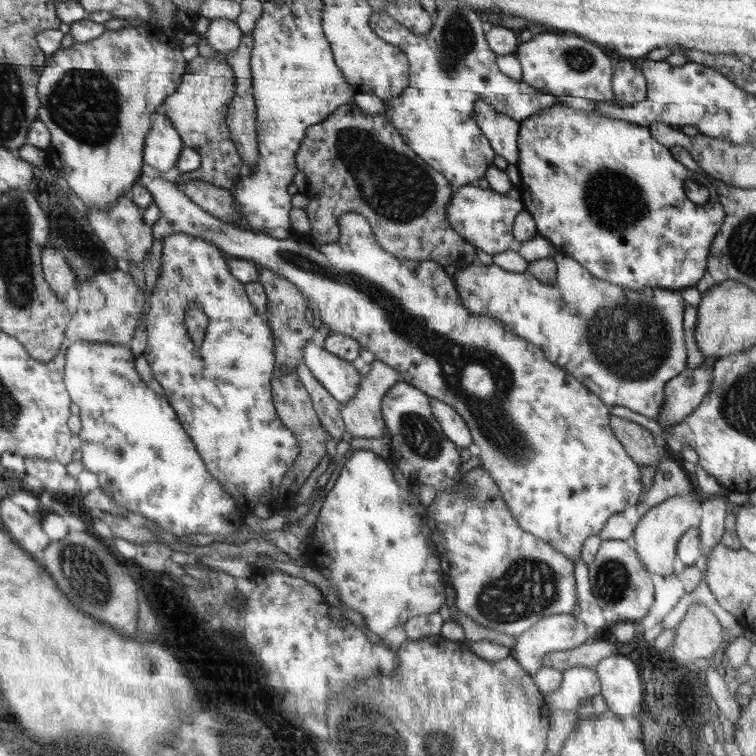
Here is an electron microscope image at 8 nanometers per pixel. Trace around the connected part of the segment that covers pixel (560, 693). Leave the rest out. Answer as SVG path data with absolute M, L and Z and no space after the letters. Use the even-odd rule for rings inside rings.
M567 668L558 689L545 696L546 701L549 700L547 709L550 713L554 709L577 710L587 698L600 695L601 688L599 675L593 668Z

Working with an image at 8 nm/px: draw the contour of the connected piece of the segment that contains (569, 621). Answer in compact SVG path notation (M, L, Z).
M575 613L553 614L544 617L536 625L532 625L526 633L517 637L515 645L510 650L516 650L516 660L520 666L528 673L533 674L541 666L541 658L549 652L558 652L563 650L572 650L580 644L586 643L590 638L588 627L585 622L580 622L575 617Z

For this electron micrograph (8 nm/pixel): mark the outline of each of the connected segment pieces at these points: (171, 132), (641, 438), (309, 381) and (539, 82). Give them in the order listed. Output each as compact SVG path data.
M155 114L151 118L152 134L148 134L148 164L156 168L158 172L168 172L178 165L179 157L182 156L183 139L176 128L172 127L172 120L166 115Z
M611 415L610 425L619 441L626 447L627 453L641 468L658 466L658 462L666 458L664 447L656 447L652 433L637 422Z
M305 364L299 365L299 379L306 389L311 391L312 402L323 421L324 430L328 431L330 438L337 442L347 438L339 402L314 378L311 370Z
M548 30L522 43L515 56L521 64L521 79L538 90L555 96L568 95L596 102L615 102L610 56L580 35L564 32L556 34Z

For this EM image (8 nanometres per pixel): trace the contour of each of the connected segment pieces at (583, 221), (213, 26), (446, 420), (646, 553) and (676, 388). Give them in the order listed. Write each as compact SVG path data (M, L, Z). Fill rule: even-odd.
M554 105L546 110L540 110L540 114L520 123L517 147L519 159L516 165L520 174L518 189L525 203L523 210L529 212L535 220L537 234L549 239L558 252L571 256L576 262L587 267L596 278L606 279L626 289L643 292L654 287L668 290L696 287L698 281L706 274L711 246L726 220L726 209L719 201L719 194L712 186L709 176L704 172L696 173L678 162L669 147L660 143L648 127L595 113L576 111L564 105Z
M215 19L210 20L206 34L200 35L200 43L204 40L212 50L219 53L230 53L240 46L243 35L235 21Z
M432 398L431 410L434 412L435 417L439 419L444 433L458 446L458 449L463 450L473 443L468 425L451 406Z
M682 494L662 502L658 506L651 508L634 528L634 535L631 542L639 553L644 566L652 574L661 576L670 575L673 572L672 563L677 556L678 542L690 528L698 528L698 516L694 514L696 508L700 506L700 496L698 494Z
M702 363L694 369L683 370L682 373L667 382L662 417L657 420L660 430L670 429L699 408L704 398L711 392L714 384L714 370L711 370L712 367L707 368Z

